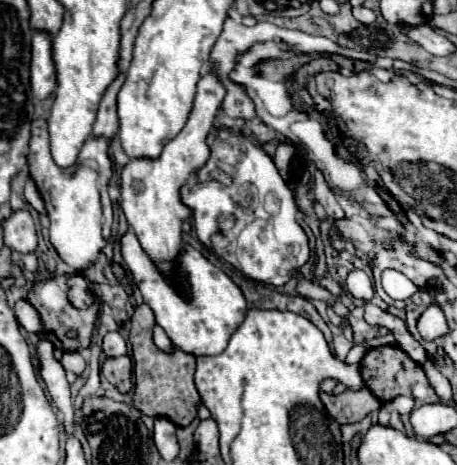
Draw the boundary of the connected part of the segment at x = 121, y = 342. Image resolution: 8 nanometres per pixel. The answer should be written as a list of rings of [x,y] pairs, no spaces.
[[[107,333],[101,347],[107,357],[119,357],[119,355],[127,353],[127,343],[119,333]]]

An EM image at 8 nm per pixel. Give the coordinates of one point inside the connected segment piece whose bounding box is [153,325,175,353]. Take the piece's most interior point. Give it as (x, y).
(160, 337)

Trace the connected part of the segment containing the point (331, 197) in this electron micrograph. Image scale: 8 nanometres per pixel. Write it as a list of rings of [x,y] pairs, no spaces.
[[[317,169],[315,171],[315,185],[313,185],[313,193],[315,193],[315,201],[321,203],[327,211],[327,217],[343,217],[343,209],[335,207],[335,193],[331,191],[331,187],[327,185],[323,173]]]

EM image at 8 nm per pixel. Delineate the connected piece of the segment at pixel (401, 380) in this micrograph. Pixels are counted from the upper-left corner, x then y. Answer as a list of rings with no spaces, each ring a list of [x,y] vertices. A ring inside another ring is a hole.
[[[389,347],[389,363],[379,361],[375,365],[367,365],[367,361],[363,361],[361,367],[365,377],[371,377],[365,379],[367,387],[383,403],[395,399],[397,395],[411,395],[419,405],[437,401],[437,393],[425,377],[421,365],[417,365],[397,347]]]

